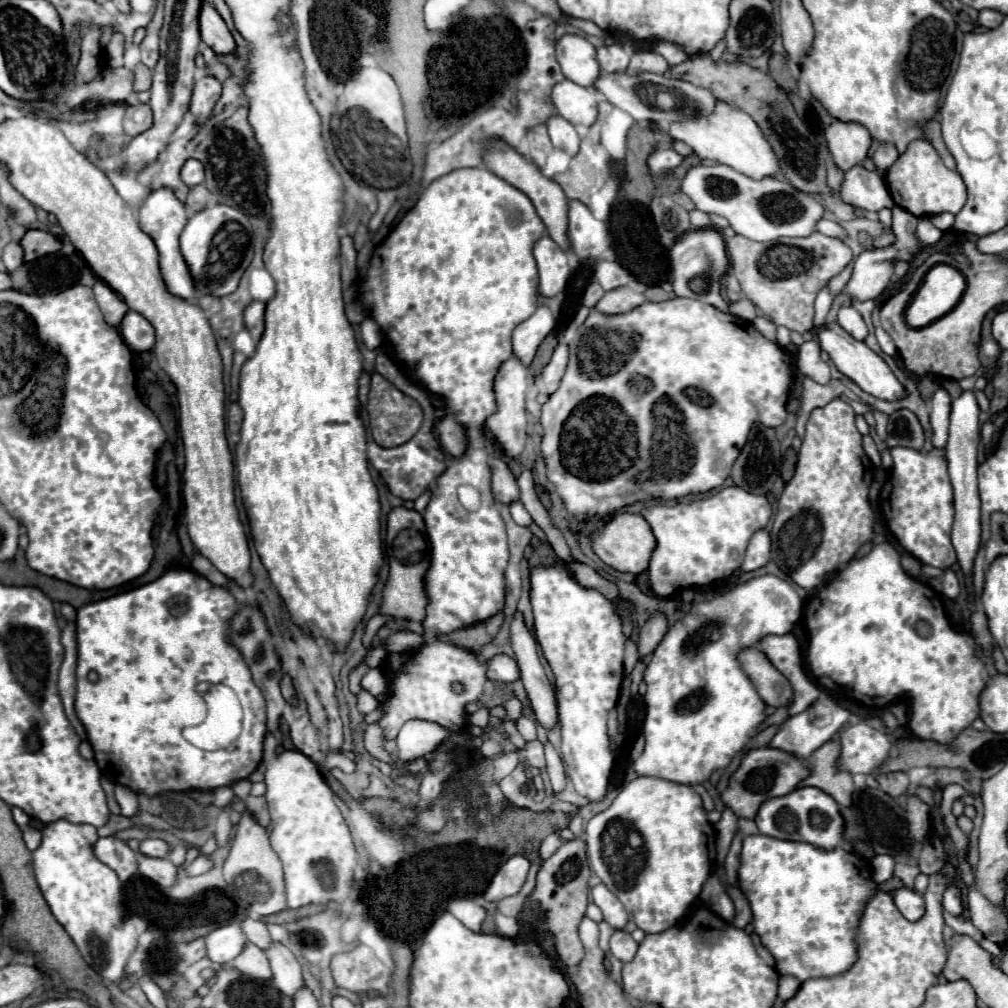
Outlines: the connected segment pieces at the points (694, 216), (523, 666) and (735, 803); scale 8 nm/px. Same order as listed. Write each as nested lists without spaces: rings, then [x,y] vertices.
[[[691,210],[689,218],[691,218],[693,228],[709,228],[709,226],[713,226],[713,222],[709,220],[709,216],[705,212],[701,212],[701,210]]]
[[[515,612],[513,620],[509,624],[509,642],[515,652],[515,660],[521,672],[521,682],[527,690],[527,696],[531,700],[531,708],[537,714],[537,720],[545,726],[551,728],[557,722],[557,704],[555,704],[555,694],[545,678],[543,666],[539,662],[537,654],[537,642],[529,628],[525,626],[523,614]]]
[[[755,748],[747,752],[741,766],[731,774],[729,786],[721,794],[721,800],[739,818],[755,818],[759,806],[765,800],[793,792],[805,776],[807,776],[805,762],[795,762],[791,754],[783,754],[781,750],[771,750],[771,748]]]

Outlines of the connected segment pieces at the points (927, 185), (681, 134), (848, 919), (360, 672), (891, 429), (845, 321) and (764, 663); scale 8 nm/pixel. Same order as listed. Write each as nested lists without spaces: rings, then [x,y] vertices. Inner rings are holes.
[[[921,138],[909,142],[907,150],[885,170],[885,182],[889,186],[895,204],[905,208],[917,218],[935,216],[941,212],[957,214],[967,202],[967,190],[963,178],[957,172],[949,170],[935,152],[935,148]]]
[[[719,102],[719,106],[715,108],[715,114],[711,114],[711,118],[697,118],[695,122],[671,124],[669,134],[673,140],[681,140],[687,146],[691,146],[693,152],[701,160],[715,160],[719,164],[731,166],[733,170],[737,170],[753,180],[781,174],[781,162],[779,162],[777,154],[773,152],[771,144],[767,142],[767,138],[763,136],[757,122],[749,114],[745,114],[739,108],[729,106],[727,102]]]
[[[745,836],[739,866],[739,888],[753,910],[753,926],[761,944],[775,958],[779,976],[793,976],[799,982],[809,978],[833,978],[845,974],[857,962],[857,928],[867,902],[873,898],[877,884],[869,860],[845,850],[843,846],[825,852],[803,842],[777,840],[771,836]]]
[[[363,662],[350,673],[349,689],[354,695],[357,695],[362,690],[360,682],[362,677],[369,671],[369,669],[370,668],[367,666],[367,664]]]
[[[897,410],[895,414],[891,414],[887,432],[889,448],[903,446],[911,450],[921,450],[925,446],[923,426],[919,424],[919,418],[911,410]]]
[[[843,306],[839,310],[839,326],[845,332],[849,332],[855,340],[865,340],[867,334],[869,334],[869,330],[867,330],[861,314],[853,306]]]
[[[745,648],[737,654],[737,658],[743,672],[749,676],[757,694],[767,706],[779,708],[789,704],[789,700],[793,698],[791,684],[787,682],[787,678],[783,678],[783,674],[779,674],[779,670],[775,670],[775,666],[771,666],[765,654],[759,654],[759,650],[755,648]]]

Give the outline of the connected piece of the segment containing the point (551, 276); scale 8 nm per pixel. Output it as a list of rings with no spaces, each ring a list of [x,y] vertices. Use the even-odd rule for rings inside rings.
[[[543,236],[535,244],[535,260],[539,268],[539,294],[545,298],[553,298],[563,292],[567,278],[571,274],[567,252],[563,252],[549,236]]]

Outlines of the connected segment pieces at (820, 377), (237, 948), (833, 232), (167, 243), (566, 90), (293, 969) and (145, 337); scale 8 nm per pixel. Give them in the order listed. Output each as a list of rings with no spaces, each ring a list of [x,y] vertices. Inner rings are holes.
[[[813,340],[797,346],[797,370],[819,384],[827,384],[831,380],[829,366],[819,358],[819,344]]]
[[[225,924],[221,928],[215,928],[205,936],[207,958],[215,964],[233,962],[233,958],[243,950],[245,942],[247,938],[241,932],[239,924]]]
[[[821,218],[819,222],[817,222],[817,232],[821,232],[821,234],[825,234],[825,236],[835,236],[835,238],[843,238],[843,228],[837,224],[837,222],[833,222],[833,220],[825,220],[825,218]]]
[[[159,188],[159,190],[151,192],[139,210],[139,226],[145,234],[149,234],[153,238],[153,242],[159,250],[159,270],[161,270],[161,278],[163,278],[167,290],[173,296],[189,302],[189,300],[195,300],[197,292],[195,292],[195,284],[193,284],[189,266],[187,266],[187,262],[181,254],[181,248],[179,248],[179,236],[181,236],[187,220],[189,218],[187,218],[185,206],[167,188]]]
[[[563,80],[553,90],[553,102],[557,106],[559,116],[563,116],[571,124],[591,126],[597,118],[595,88],[585,88],[571,80]]]
[[[271,942],[271,946],[265,950],[265,954],[271,964],[275,988],[287,996],[295,994],[295,990],[299,990],[299,986],[303,986],[303,974],[301,974],[301,966],[299,966],[297,958],[293,956],[293,952],[287,946],[283,946],[281,942]]]
[[[129,310],[121,322],[121,338],[135,352],[147,352],[155,346],[153,326],[133,310]]]

